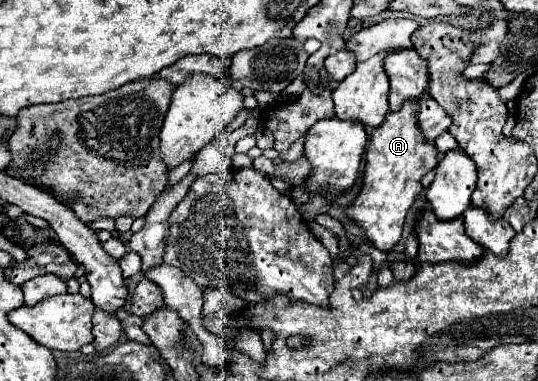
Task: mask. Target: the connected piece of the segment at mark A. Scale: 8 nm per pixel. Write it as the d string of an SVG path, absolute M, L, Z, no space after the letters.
M407 99L399 111L391 111L381 127L373 131L365 153L363 189L355 203L347 209L347 215L365 229L367 239L381 251L393 249L399 241L407 211L423 191L421 177L437 165L439 149L433 141L425 139L421 127L417 125L417 111L417 101Z

